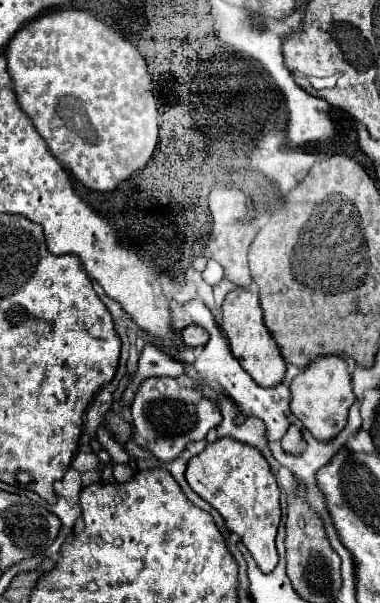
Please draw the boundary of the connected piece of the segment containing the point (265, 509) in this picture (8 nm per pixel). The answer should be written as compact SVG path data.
M219 438L213 444L189 460L187 482L195 494L209 502L225 520L229 532L235 532L247 546L257 566L263 572L271 572L277 566L275 536L281 522L279 488L269 464L259 450L245 446L233 438Z

